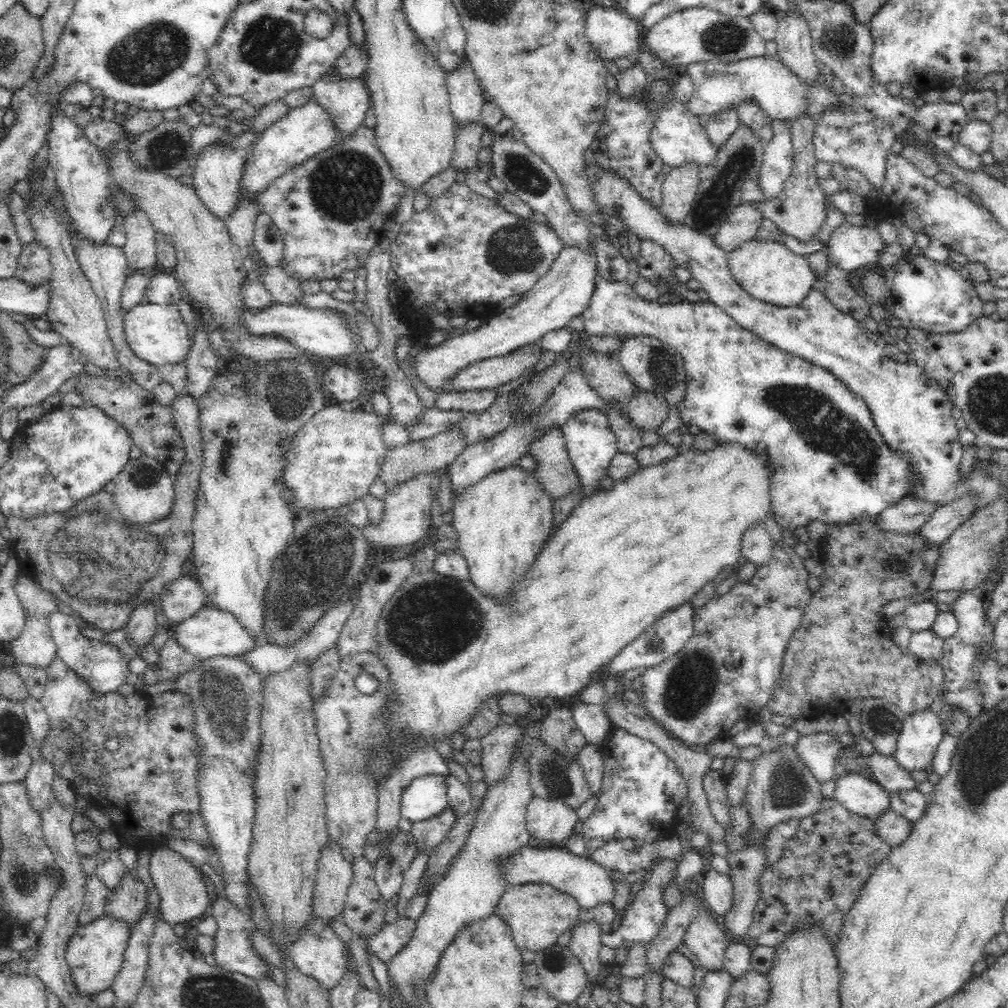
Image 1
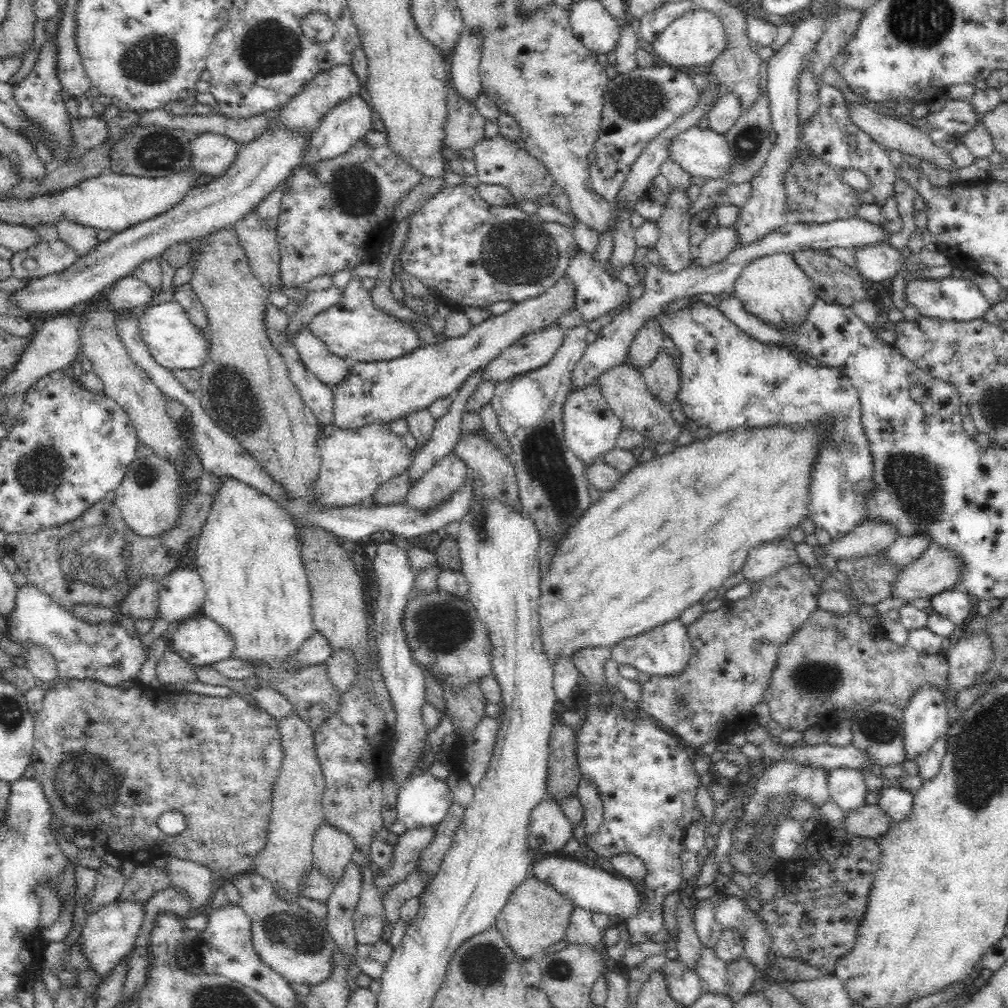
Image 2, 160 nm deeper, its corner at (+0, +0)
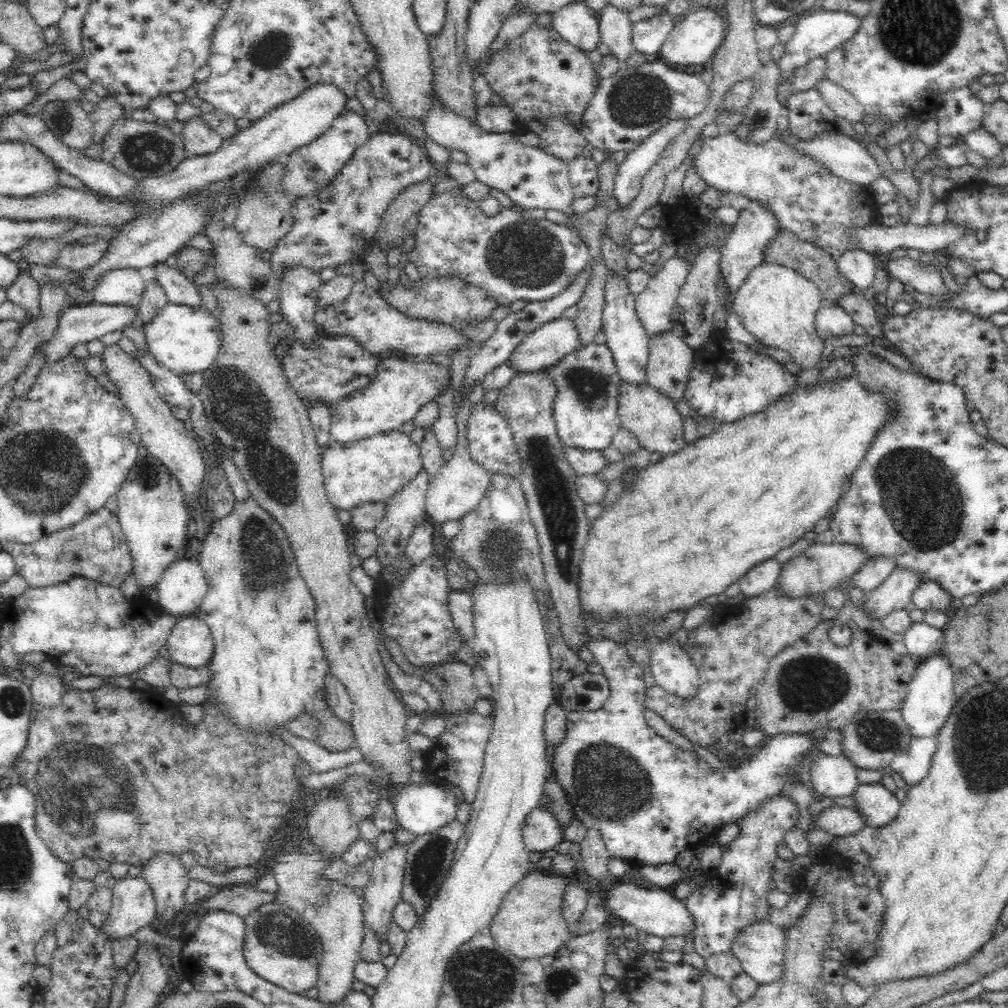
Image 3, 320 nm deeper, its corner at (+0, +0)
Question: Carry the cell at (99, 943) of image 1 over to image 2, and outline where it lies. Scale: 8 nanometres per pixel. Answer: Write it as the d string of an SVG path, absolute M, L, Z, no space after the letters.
M117 899L87 916L78 938L80 949L86 955L89 966L99 974L100 978L106 978L112 966L116 966L123 960L123 957L135 950L136 939L144 922L143 904L144 902L135 900Z

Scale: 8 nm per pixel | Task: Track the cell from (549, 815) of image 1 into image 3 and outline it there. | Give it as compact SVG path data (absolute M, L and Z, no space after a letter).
M538 807L527 815L521 833L528 852L550 851L563 842L563 833L555 816Z

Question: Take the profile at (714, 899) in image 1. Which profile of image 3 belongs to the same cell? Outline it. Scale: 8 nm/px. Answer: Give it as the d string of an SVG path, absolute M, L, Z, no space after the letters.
M758 921L746 927L732 946L741 971L759 985L782 976L784 952L785 931L770 921Z

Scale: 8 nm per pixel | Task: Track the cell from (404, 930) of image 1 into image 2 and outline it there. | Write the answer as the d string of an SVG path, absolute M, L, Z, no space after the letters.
M380 940L374 946L362 944L356 948L355 963L360 973L364 973L369 976L371 980L374 980L381 978L384 967L388 965L392 954L393 949L389 942L385 944Z

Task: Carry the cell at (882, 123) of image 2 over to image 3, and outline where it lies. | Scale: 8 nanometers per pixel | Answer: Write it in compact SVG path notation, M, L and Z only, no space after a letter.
M826 77L818 80L814 84L814 88L820 91L820 97L826 101L826 105L838 116L846 118L848 122L856 123L862 120L864 116L867 116L864 107L852 97L852 94Z

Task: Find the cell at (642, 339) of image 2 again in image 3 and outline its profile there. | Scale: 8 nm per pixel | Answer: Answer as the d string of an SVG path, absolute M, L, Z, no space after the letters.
M684 258L665 260L661 270L651 274L646 290L636 296L635 309L648 337L670 329L671 312L690 268Z

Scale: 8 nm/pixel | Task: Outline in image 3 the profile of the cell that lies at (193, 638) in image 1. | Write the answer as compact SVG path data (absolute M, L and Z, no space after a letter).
M194 615L178 618L163 647L163 653L172 663L190 668L206 666L212 652L214 641L211 628Z

